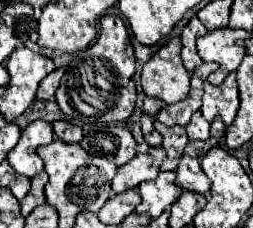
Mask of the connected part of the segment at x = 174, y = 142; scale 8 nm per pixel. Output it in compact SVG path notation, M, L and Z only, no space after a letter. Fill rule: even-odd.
M154 120L154 128L162 134L164 142L162 142L162 148L166 150L168 158L164 160L164 164L160 166L162 172L168 172L168 170L176 170L178 166L178 160L184 152L184 146L188 144L188 136L186 136L186 130L182 126L164 126L160 124L158 120Z

